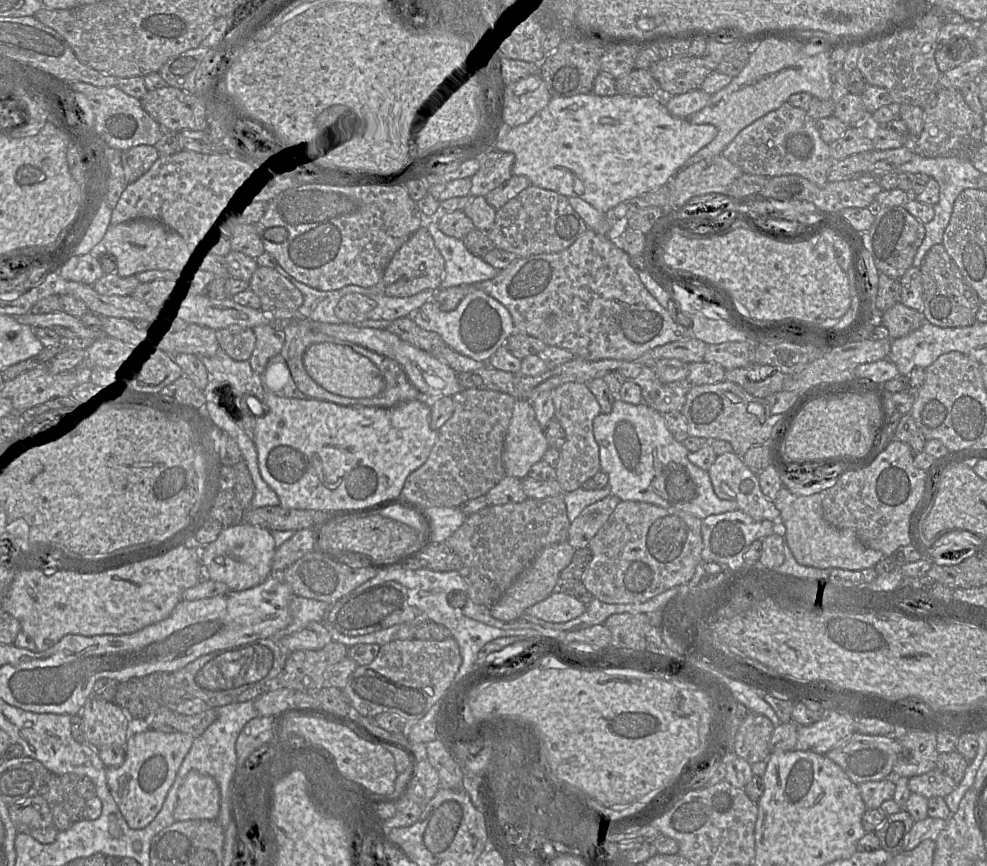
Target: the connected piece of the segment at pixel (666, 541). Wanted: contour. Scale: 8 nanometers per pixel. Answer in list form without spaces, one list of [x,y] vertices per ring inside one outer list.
[[[620,501],[589,543],[592,559],[581,581],[595,598],[608,604],[645,602],[672,587],[686,585],[702,561],[701,524],[701,519],[678,509],[665,509],[646,502]]]

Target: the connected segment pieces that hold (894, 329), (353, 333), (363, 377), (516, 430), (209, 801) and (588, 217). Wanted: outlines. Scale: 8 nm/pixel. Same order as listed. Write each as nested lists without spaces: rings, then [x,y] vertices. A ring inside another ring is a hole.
[[[898,302],[882,313],[882,325],[889,331],[890,339],[908,335],[927,321],[922,312]]]
[[[310,321],[310,327],[318,332],[353,342],[395,360],[402,366],[411,384],[420,392],[422,397],[427,400],[445,396],[451,397],[463,390],[458,381],[458,373],[455,370],[437,359],[431,353],[420,350],[403,341],[387,329],[364,328],[345,323],[330,324],[319,321]]]
[[[329,342],[313,344],[306,349],[303,364],[309,376],[318,385],[336,395],[348,398],[371,398],[379,395],[385,387],[379,368],[347,345]]]
[[[516,399],[504,439],[502,461],[506,475],[524,479],[549,448],[545,429],[538,423],[532,402]]]
[[[191,770],[179,788],[175,821],[216,820],[220,811],[220,790],[209,775]]]
[[[579,197],[567,198],[588,228],[600,235],[607,235],[611,240],[618,241],[619,236],[628,228],[627,217],[616,219],[613,209],[604,214]]]

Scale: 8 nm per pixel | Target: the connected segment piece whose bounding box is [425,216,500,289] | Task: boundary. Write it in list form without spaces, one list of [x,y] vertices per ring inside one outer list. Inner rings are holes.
[[[437,216],[428,217],[425,226],[445,261],[444,277],[439,289],[475,284],[498,275],[500,270],[470,253],[463,240],[445,235],[438,227]]]

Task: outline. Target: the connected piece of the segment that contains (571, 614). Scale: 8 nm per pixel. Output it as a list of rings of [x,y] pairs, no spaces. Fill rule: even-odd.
[[[553,592],[546,599],[529,607],[524,613],[553,623],[567,622],[582,615],[586,605],[576,598],[563,593]]]

